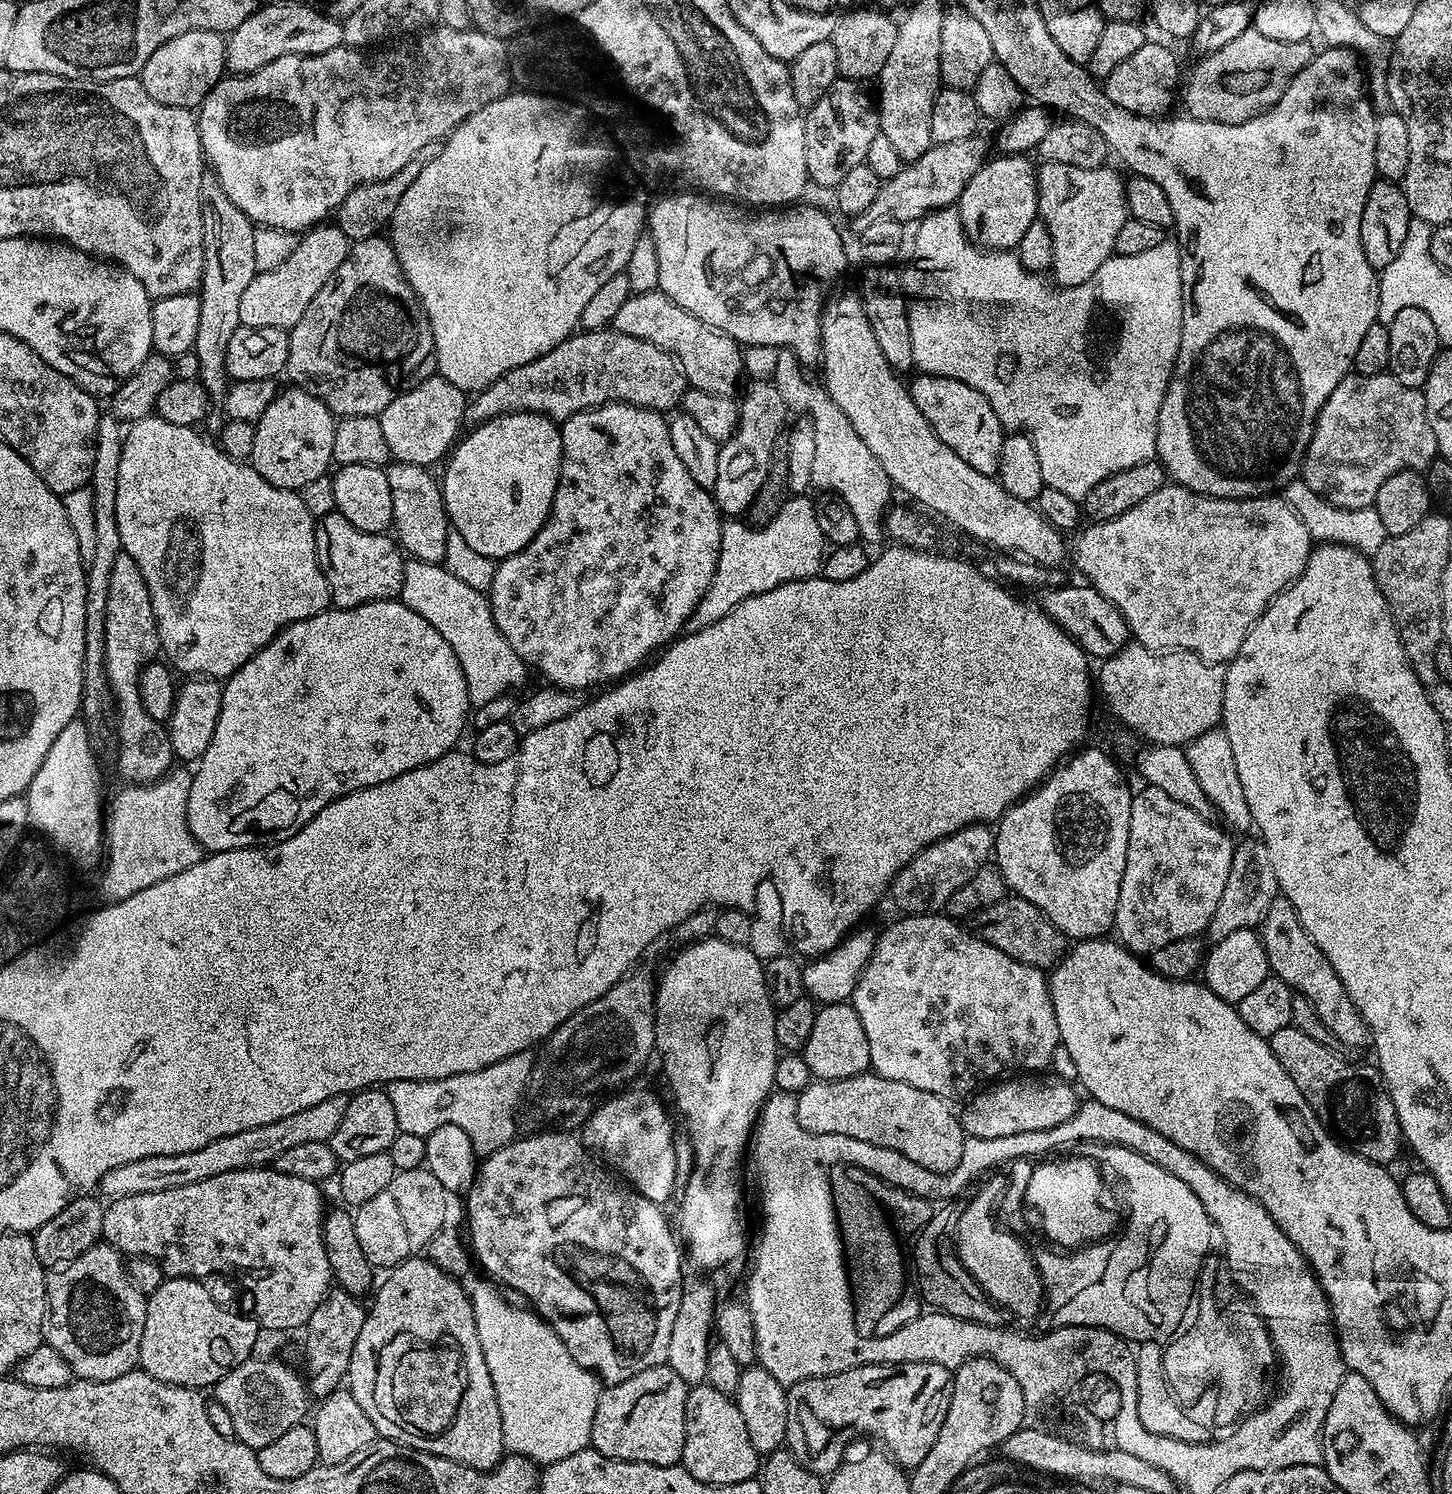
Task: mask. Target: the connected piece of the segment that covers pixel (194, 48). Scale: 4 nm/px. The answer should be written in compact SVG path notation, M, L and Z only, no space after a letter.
M190 30L186 34L178 34L178 38L170 38L146 62L146 66L138 79L146 86L146 94L154 98L154 102L162 102L166 106L195 109L203 105L213 86L226 76L226 40L219 32L210 30Z

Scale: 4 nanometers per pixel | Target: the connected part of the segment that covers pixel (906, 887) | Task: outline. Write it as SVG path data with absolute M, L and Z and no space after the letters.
M971 824L954 834L926 846L902 870L896 872L890 885L890 900L901 908L901 913L914 916L936 914L947 909L950 894L958 886L966 886L977 870L989 863L994 852L994 832L988 824Z

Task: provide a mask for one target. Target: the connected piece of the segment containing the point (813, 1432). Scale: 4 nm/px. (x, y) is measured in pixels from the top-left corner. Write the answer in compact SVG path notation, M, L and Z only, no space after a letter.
M906 1362L905 1364L863 1364L850 1370L842 1370L829 1376L806 1378L787 1389L786 1438L784 1443L806 1470L815 1476L827 1478L845 1463L844 1451L855 1436L873 1436L881 1440L883 1451L901 1468L917 1468L930 1454L930 1448L938 1439L942 1424L946 1422L952 1398L953 1369L934 1362Z

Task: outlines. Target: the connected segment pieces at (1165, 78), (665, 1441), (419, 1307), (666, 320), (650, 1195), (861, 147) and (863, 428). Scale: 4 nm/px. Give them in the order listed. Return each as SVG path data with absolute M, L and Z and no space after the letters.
M1149 42L1142 46L1142 50L1130 54L1116 69L1102 81L1104 93L1110 102L1118 102L1125 110L1130 110L1139 116L1163 117L1164 112L1172 104L1172 99L1177 99L1178 89L1182 84L1180 64L1176 56L1164 44Z
M667 1363L642 1370L626 1382L607 1385L598 1398L598 1410L594 1410L591 1447L611 1460L679 1465L686 1434L688 1390L689 1385Z
M413 1258L404 1260L401 1264L396 1265L387 1273L388 1276L375 1289L376 1297L372 1300L371 1306L367 1309L364 1321L362 1322L362 1331L358 1333L358 1342L354 1342L354 1350L350 1354L350 1366L346 1377L346 1387L348 1391L354 1394L354 1399L362 1410L374 1422L377 1433L383 1439L393 1440L399 1444L410 1446L414 1450L429 1452L435 1456L441 1456L447 1460L458 1462L467 1468L473 1468L478 1472L490 1472L506 1455L504 1439L502 1438L502 1426L498 1406L494 1398L494 1390L490 1382L490 1374L484 1365L482 1350L478 1346L476 1337L476 1327L474 1326L474 1314L472 1313L472 1302L463 1284L457 1277L448 1276L438 1268L432 1267L431 1263L424 1258Z
M655 291L646 294L632 294L614 314L611 327L622 334L642 338L662 350L666 350L680 364L685 381L691 387L727 396L735 393L736 383L744 372L744 358L741 345L732 340L725 332L703 324L694 314L682 310L665 292Z
M631 1088L609 1095L607 1097L609 1100L605 1104L598 1105L589 1114L584 1129L579 1129L578 1135L584 1141L584 1147L589 1153L599 1157L609 1169L617 1168L625 1176L623 1179L638 1194L642 1194L642 1198L664 1206L671 1198L672 1191L674 1196L678 1188L678 1180L676 1184L678 1133L672 1129L673 1113L670 1108L668 1113L667 1106L650 1089Z
M837 78L820 101L807 109L804 133L809 181L836 189L849 170L864 163L866 150L870 150L870 142L880 130L878 108L873 93L872 96L868 93L868 87L867 83L858 80Z
M855 291L852 292L840 292L829 295L824 302L824 308L820 312L820 359L818 361L819 367L824 367L824 379L822 379L822 385L825 391L828 392L829 397L837 404L839 410L842 410L842 414L849 419L850 426L854 428L854 431L862 442L866 444L867 449L874 454L874 457L878 458L878 463L886 470L886 474L889 476L889 482L893 489L898 490L901 488L906 495L912 500L917 500L921 504L921 509L929 508L932 512L937 512L944 520L949 520L956 528L961 528L970 536L974 536L976 539L981 540L984 544L990 544L994 548L1004 554L1019 554L1021 557L1037 560L1039 564L1046 565L1047 568L1055 568L1063 565L1066 557L1069 555L1070 548L1066 543L1065 533L1059 532L1054 526L1050 526L1050 522L1046 522L1046 518L1042 518L1040 513L1036 511L1035 507L1029 501L1019 500L1014 498L1014 494L1006 494L1006 490L1001 486L999 479L996 476L987 476L986 474L978 474L978 470L974 470L974 466L969 466L966 462L962 462L962 458L958 458L958 454L954 454L954 450L950 450L950 446L946 446L946 442L942 442L942 438L938 438L938 434L934 434L934 430L930 426L930 422L926 422L926 418L922 414L922 410L918 410L918 406L914 402L909 385L904 384L899 375L892 371L890 362L886 362L886 357L882 354L882 350L878 346L878 342L874 339L874 330L870 330L870 321L866 319L866 310L862 310L862 302L859 295Z

